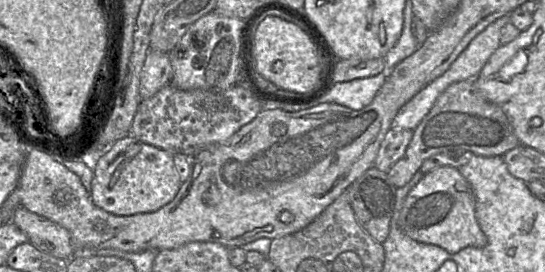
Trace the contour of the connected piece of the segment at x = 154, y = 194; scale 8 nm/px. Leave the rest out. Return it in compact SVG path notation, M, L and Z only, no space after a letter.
M128 135L118 140L95 163L90 196L97 207L108 213L131 216L155 212L169 204L181 184L174 166L173 154Z

